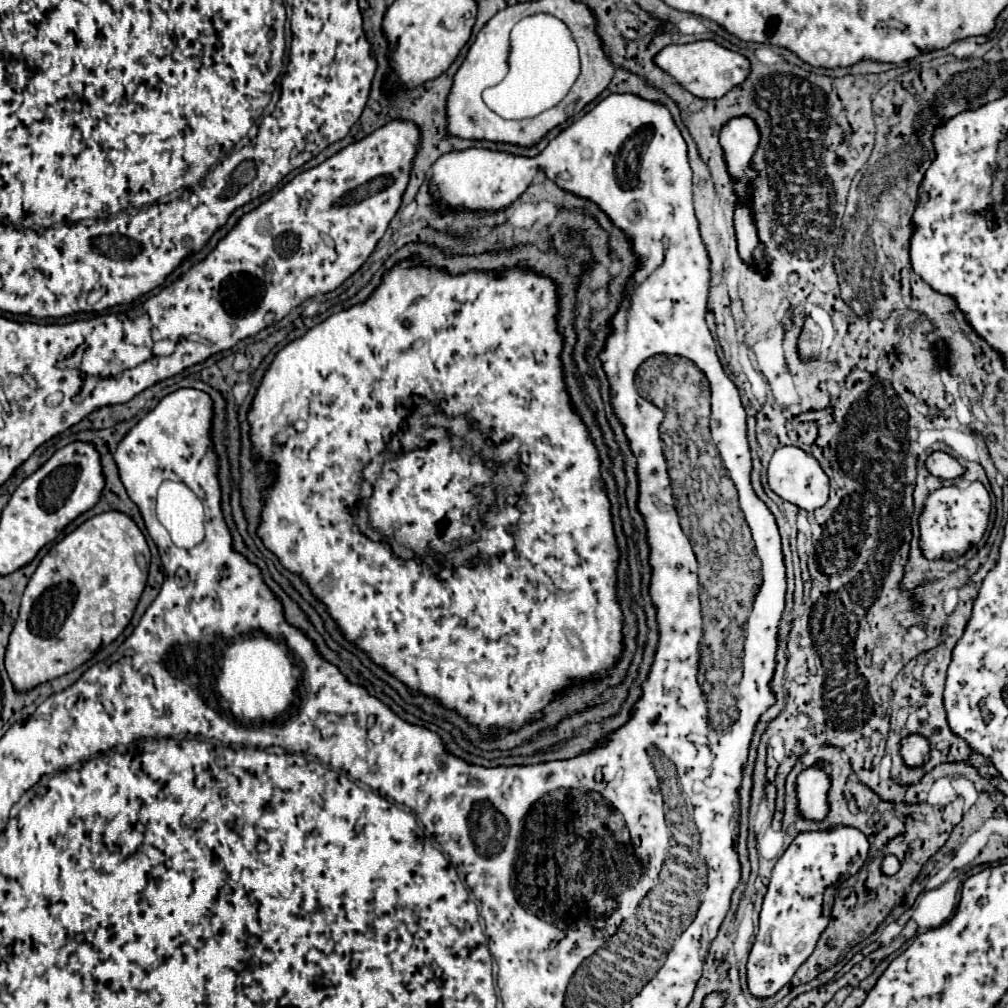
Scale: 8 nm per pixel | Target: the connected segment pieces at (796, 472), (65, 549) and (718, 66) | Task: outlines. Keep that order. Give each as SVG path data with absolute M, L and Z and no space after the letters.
M779 447L769 463L769 487L785 501L805 511L815 511L829 501L829 477L819 461L801 447Z
M107 511L87 519L73 533L61 539L39 563L21 599L17 623L9 635L5 651L5 667L15 691L31 691L33 687L53 681L81 667L87 653L97 653L117 639L129 625L137 601L147 583L151 553L147 541L131 517L119 511Z
M695 41L687 45L669 45L657 57L655 63L667 71L677 83L701 99L719 99L739 83L743 83L751 71L749 59L741 53L725 49L715 41Z

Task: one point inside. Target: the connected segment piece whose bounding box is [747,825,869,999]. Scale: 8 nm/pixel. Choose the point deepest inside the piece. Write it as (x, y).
(797, 907)

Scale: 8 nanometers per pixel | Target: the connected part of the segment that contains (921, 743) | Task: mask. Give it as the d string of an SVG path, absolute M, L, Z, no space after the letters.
M909 733L899 741L899 753L907 767L913 767L913 769L923 767L929 759L929 751L931 751L929 741L919 733Z

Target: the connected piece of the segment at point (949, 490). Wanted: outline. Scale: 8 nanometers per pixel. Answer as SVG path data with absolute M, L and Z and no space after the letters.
M969 483L965 489L959 489L955 485L937 489L929 495L925 511L919 519L923 555L927 559L957 559L965 555L965 551L983 537L989 513L991 499L981 483Z

